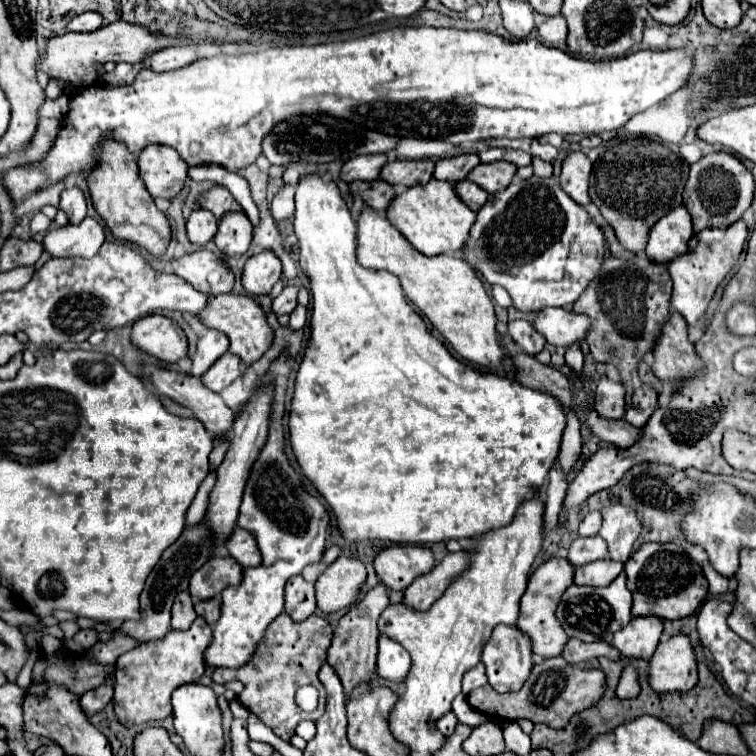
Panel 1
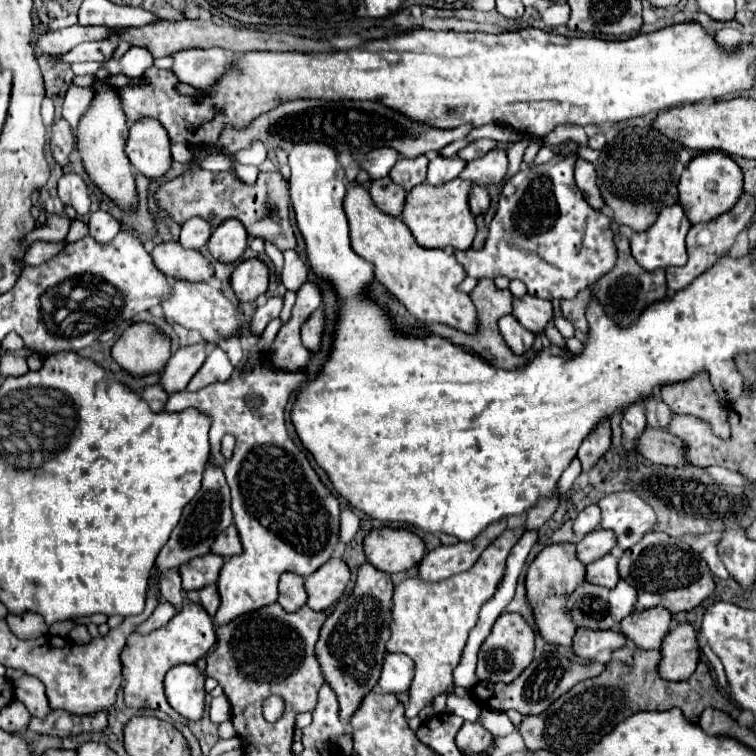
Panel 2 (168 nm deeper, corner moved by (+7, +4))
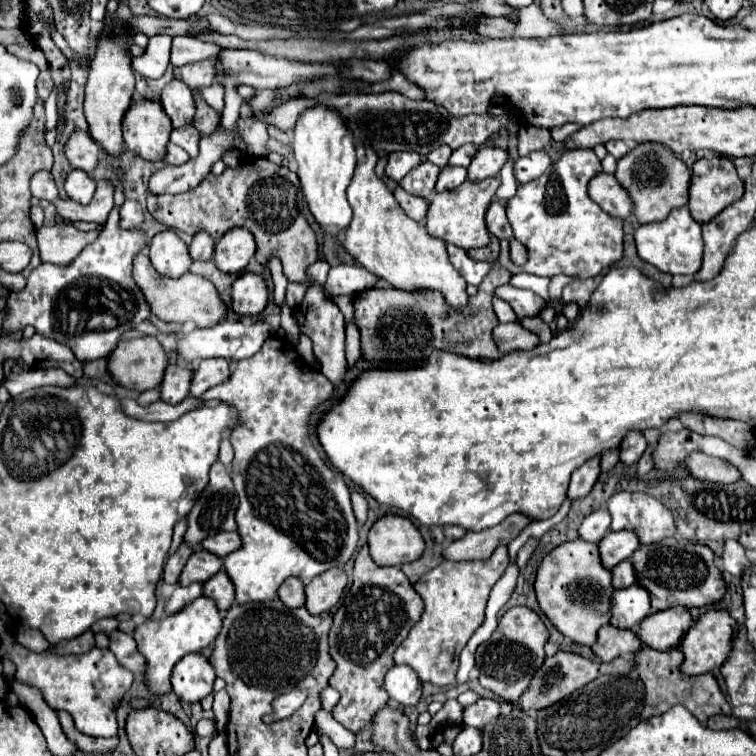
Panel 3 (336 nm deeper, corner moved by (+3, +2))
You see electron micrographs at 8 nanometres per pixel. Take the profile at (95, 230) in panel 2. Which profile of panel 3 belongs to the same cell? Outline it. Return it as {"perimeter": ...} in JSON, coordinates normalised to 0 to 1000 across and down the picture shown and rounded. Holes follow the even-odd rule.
{"perimeter":[[[167,265],[159,275],[159,299],[167,304],[180,304],[190,294],[190,275],[180,265]]]}

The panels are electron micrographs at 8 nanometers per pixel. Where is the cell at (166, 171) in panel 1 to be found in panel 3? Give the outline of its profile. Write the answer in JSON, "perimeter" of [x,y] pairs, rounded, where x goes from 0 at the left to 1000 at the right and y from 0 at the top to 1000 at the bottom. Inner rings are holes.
{"perimeter":[[[175,132],[161,161],[161,172],[164,172],[164,190],[172,201],[193,212],[217,209],[228,164],[225,156],[217,151],[212,135]]]}

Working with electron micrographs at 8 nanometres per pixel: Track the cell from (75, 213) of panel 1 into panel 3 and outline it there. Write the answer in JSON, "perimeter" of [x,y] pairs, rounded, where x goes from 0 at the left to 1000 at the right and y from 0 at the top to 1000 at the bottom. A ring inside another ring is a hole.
{"perimeter":[[[95,225],[87,235],[87,254],[95,265],[106,267],[106,270],[114,270],[122,265],[124,259],[124,238],[111,228],[111,225]]]}

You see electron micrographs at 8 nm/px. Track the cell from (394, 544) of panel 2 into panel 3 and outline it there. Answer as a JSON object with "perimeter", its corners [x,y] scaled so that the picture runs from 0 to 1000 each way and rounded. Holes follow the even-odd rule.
{"perimeter":[[[526,680],[503,683],[487,704],[487,722],[500,749],[532,749],[561,730],[561,714],[542,685]]]}

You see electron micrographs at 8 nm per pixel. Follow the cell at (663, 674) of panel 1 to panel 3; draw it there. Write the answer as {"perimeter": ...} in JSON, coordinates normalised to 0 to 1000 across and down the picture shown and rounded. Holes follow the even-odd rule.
{"perimeter":[[[939,807],[926,815],[899,852],[905,862],[902,889],[921,894],[952,884],[968,862],[971,825],[963,807]]]}

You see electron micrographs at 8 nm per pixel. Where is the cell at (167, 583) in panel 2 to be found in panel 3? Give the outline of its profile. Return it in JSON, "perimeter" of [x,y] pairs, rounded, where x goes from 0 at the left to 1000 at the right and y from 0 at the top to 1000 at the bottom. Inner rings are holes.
{"perimeter":[[[241,717],[241,720],[235,722],[235,728],[222,735],[220,749],[217,749],[217,770],[222,770],[222,772],[235,772],[238,757],[241,757],[241,751],[246,749],[246,741],[251,738],[254,730],[257,730],[257,725],[251,725],[246,717]]]}

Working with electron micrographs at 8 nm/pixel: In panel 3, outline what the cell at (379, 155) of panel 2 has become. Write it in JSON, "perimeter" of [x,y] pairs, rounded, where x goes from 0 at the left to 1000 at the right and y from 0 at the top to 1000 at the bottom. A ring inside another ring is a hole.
{"perimeter":[[[534,201],[534,204],[516,204],[513,217],[511,217],[511,230],[529,241],[545,222],[550,222],[558,214],[556,204],[545,204],[545,201]]]}

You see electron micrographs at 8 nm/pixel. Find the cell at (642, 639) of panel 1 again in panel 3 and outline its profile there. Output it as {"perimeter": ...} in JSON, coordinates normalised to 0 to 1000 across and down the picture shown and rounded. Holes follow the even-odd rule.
{"perimeter":[[[892,802],[884,807],[857,812],[847,823],[844,841],[854,854],[878,862],[884,857],[894,857],[902,849],[913,825],[915,825],[915,815],[910,804]]]}

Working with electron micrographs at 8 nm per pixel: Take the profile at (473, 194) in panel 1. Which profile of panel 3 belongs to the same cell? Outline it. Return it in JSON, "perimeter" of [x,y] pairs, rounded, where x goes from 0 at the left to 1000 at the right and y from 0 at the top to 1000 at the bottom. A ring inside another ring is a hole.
{"perimeter":[[[651,267],[646,280],[643,280],[643,296],[646,296],[646,304],[651,312],[656,312],[659,317],[677,317],[677,302],[675,302],[675,294],[669,288],[669,278],[661,267]]]}

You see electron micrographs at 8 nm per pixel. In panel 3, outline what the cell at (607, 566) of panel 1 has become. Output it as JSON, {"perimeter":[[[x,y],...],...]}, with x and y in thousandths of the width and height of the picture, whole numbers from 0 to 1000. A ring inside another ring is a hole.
{"perimeter":[[[881,712],[868,720],[849,720],[847,728],[841,728],[841,733],[836,735],[836,741],[820,743],[810,754],[810,775],[815,780],[831,778],[841,772],[841,762],[844,772],[860,783],[862,807],[881,807],[889,802],[926,804],[937,799],[950,799],[960,786],[960,770],[955,765],[955,757],[944,746],[944,730],[934,720],[902,720],[892,712]]]}

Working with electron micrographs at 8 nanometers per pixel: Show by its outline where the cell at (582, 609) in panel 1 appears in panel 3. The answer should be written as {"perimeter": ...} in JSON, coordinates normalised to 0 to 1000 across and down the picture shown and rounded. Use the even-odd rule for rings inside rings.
{"perimeter":[[[847,772],[815,780],[810,788],[810,828],[841,833],[852,815],[860,812],[860,786]]]}

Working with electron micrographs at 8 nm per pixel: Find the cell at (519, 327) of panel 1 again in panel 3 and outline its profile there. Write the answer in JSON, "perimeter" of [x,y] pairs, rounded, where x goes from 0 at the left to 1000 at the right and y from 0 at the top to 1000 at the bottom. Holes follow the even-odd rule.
{"perimeter":[[[685,426],[659,429],[651,444],[664,468],[672,468],[677,463],[704,463],[714,452],[709,442],[693,437]]]}

